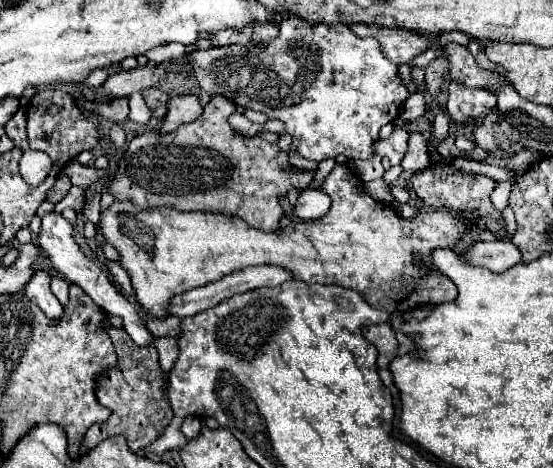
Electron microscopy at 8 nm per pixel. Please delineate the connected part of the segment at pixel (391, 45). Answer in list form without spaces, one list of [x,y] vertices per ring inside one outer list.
[[[350,24],[356,36],[374,36],[380,42],[382,54],[394,64],[408,64],[414,56],[428,48],[428,38],[424,34],[400,28],[384,28],[384,26],[368,26],[368,24]]]

